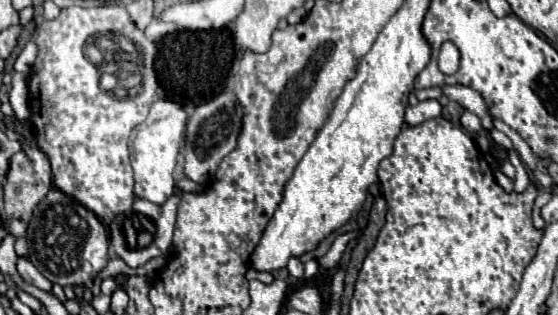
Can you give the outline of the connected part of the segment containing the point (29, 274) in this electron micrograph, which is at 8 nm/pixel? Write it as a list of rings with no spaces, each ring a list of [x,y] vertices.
[[[18,258],[16,268],[18,268],[20,276],[22,276],[28,284],[34,284],[34,286],[40,288],[40,290],[52,292],[52,282],[48,282],[48,278],[44,278],[44,276],[34,268],[34,264],[32,264],[28,258]]]

